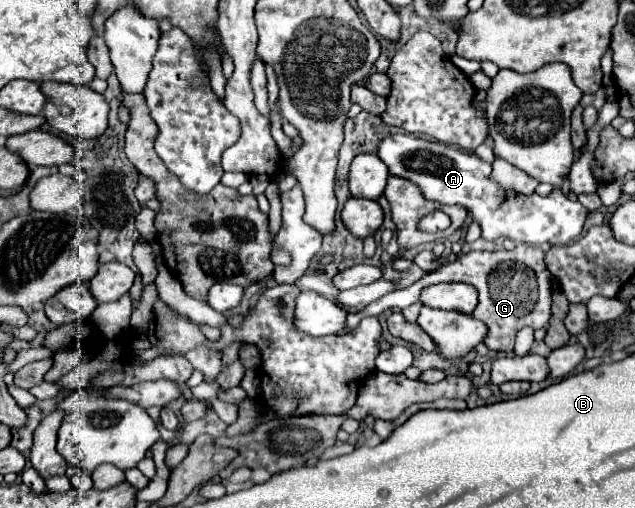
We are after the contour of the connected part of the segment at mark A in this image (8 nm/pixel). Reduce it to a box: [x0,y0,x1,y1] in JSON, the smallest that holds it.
[378,134,588,246]

